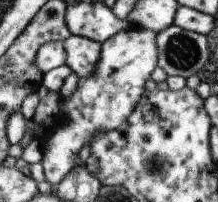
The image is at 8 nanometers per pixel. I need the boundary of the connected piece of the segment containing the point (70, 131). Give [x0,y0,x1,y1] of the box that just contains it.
[37,26,156,184]

